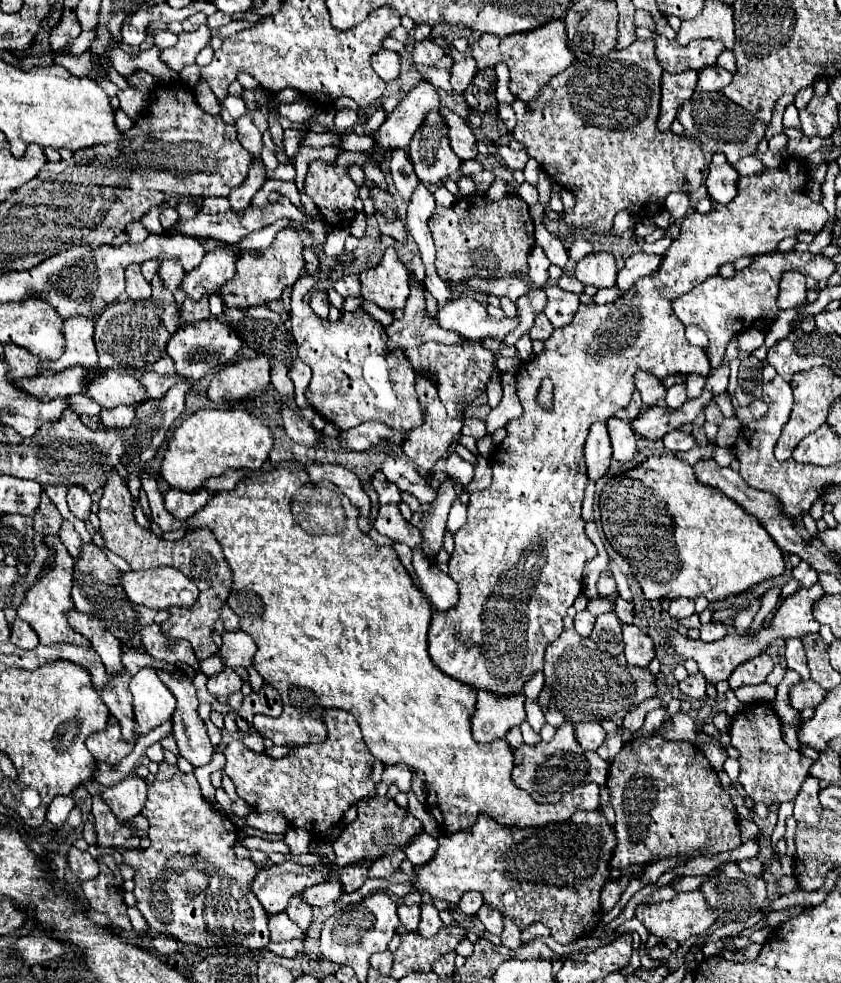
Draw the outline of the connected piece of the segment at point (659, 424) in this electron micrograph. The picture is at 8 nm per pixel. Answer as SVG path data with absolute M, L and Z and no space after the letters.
M661 406L649 408L637 420L631 422L633 434L639 436L639 438L647 438L647 440L659 440L667 432L677 430L677 428L679 428L679 424L669 424L669 416L663 414Z

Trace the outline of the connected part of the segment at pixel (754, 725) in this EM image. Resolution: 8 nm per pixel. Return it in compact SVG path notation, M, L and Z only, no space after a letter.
M767 704L745 706L745 710L733 718L729 734L731 734L731 744L741 754L739 756L739 764L741 764L739 784L745 788L747 796L751 796L755 802L763 802L765 806L793 800L801 784L809 776L809 768L813 760L803 756L799 750L789 748L783 742L779 716L773 710L769 710Z

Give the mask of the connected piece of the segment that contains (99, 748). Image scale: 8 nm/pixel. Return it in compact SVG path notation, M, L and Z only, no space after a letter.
M113 724L113 726L107 726L103 732L97 732L91 738L87 738L87 748L95 756L97 762L115 766L119 760L123 760L127 754L133 752L137 738L139 736L135 734L135 738L123 740L121 726Z

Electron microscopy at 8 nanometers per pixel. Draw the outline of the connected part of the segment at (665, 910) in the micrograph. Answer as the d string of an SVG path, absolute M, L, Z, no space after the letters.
M701 890L677 894L673 900L661 902L661 904L651 904L651 906L641 904L641 906L637 906L635 916L643 922L643 926L651 934L661 936L661 938L675 938L679 942L685 942L691 936L699 936L699 934L707 932L707 928L711 928L717 922L717 910L707 904Z

